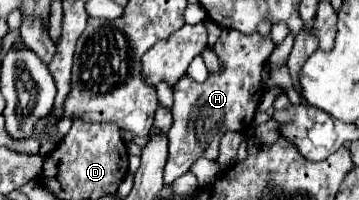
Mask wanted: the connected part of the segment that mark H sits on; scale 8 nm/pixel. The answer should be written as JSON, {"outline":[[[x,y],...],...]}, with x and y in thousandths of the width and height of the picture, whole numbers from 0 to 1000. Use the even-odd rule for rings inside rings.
{"outline":[[[618,145],[613,195],[596,225],[607,295],[618,315],[613,365],[585,365],[568,415],[546,415],[535,385],[507,375],[485,445],[485,625],[468,655],[474,765],[468,815],[457,835],[454,895],[460,920],[479,920],[515,865],[529,825],[557,795],[602,795],[607,785],[607,705],[630,655],[680,655],[702,625],[713,535],[735,465],[730,365],[741,305],[763,245],[752,185],[674,175],[669,155]]]}

